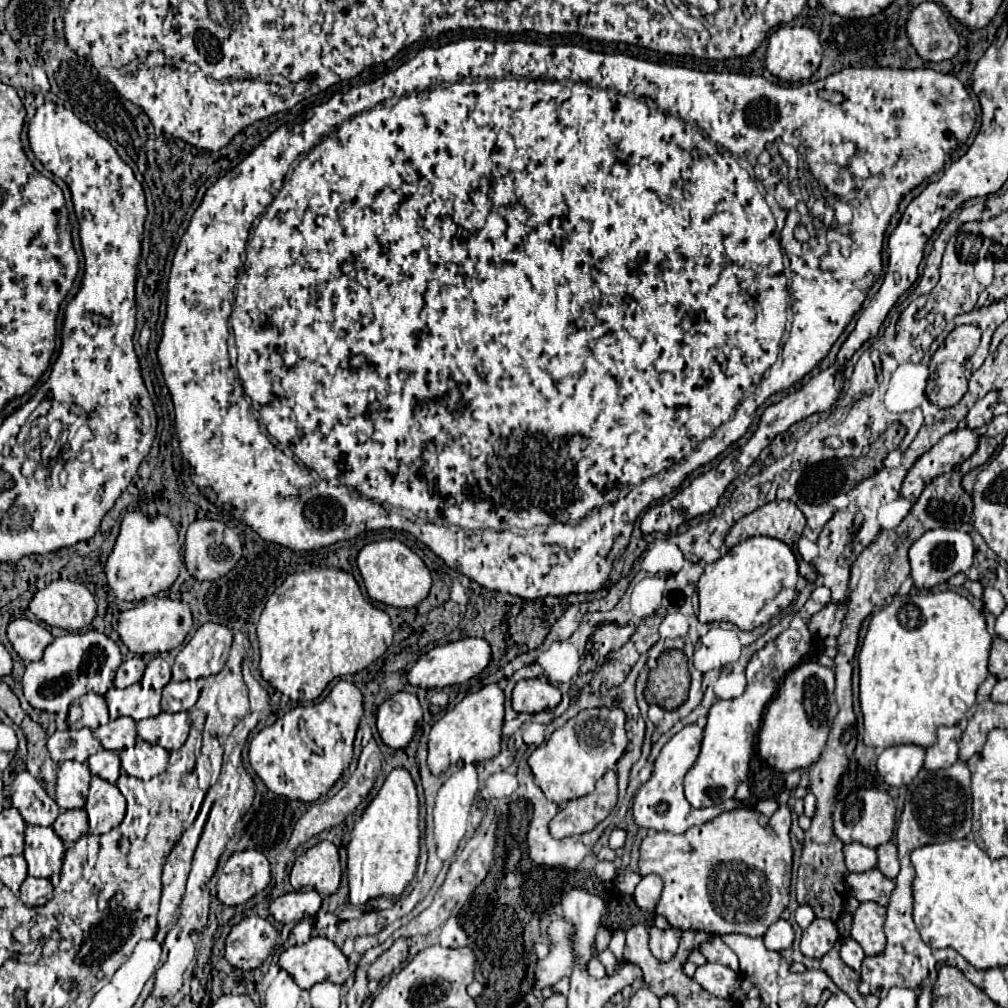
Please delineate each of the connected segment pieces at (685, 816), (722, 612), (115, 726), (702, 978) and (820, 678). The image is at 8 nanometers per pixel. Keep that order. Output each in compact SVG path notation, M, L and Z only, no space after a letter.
M693 723L693 725L683 727L677 735L673 735L671 741L661 749L661 753L655 761L651 779L641 785L641 789L637 791L637 795L633 799L633 819L639 827L655 829L655 831L669 831L669 833L685 833L689 827L703 825L703 823L715 819L717 815L721 815L723 811L731 811L741 805L737 799L731 799L731 801L725 801L723 805L693 809L691 803L685 799L683 777L693 767L693 763L699 755L701 739L703 739L703 729Z
M749 537L731 547L727 555L709 563L697 583L701 623L729 621L741 631L753 631L779 615L795 597L795 583L799 577L797 559L793 551L773 537Z
M119 717L115 721L109 721L107 725L95 729L93 733L101 745L111 751L133 747L137 737L136 723L131 717Z
M707 963L703 967L697 969L695 973L695 981L711 995L719 997L719 999L727 999L731 997L737 987L741 985L741 977L727 969L725 965L719 965L719 963Z
M815 661L797 665L781 683L777 697L769 703L763 725L759 731L759 755L781 773L807 771L819 761L823 745L829 735L829 727L837 715L837 703L833 695L835 673L821 667Z

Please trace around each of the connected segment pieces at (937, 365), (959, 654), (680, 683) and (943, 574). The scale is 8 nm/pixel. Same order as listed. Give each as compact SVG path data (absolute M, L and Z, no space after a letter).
M961 325L955 327L947 339L939 345L939 349L935 351L935 355L929 361L929 379L927 379L927 399L937 405L937 407L953 407L961 401L961 397L967 391L967 377L965 377L965 363L969 361L969 357L975 353L975 349L979 347L979 339L981 339L981 331L975 325Z
M941 591L941 593L917 593L917 595L905 595L905 597L893 597L889 605L885 605L879 613L871 617L869 631L863 639L861 651L859 651L859 675L861 675L861 685L859 685L859 701L861 701L861 711L865 719L865 745L875 747L875 749L885 749L891 745L919 745L919 747L931 747L935 743L935 731L941 725L957 725L965 711L973 707L975 695L979 685L987 679L987 663L989 663L989 651L991 651L991 635L985 627L985 619L981 617L981 611L975 609L963 595L955 591Z
M679 649L663 651L657 661L657 669L649 673L649 683L645 689L647 703L671 711L687 701L687 691L689 669L685 653Z
M931 529L919 537L909 549L909 563L911 563L911 579L917 589L931 589L939 583L949 581L949 577L967 571L973 565L975 547L969 533L957 529Z

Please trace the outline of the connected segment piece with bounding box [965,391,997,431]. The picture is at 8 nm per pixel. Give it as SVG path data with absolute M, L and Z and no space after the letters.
M991 391L989 395L985 395L983 399L979 399L967 413L965 417L965 425L973 431L979 431L981 427L985 427L991 419L993 419L993 409L997 405L997 391Z

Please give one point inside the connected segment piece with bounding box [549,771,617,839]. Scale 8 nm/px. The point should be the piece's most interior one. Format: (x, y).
(580, 815)

